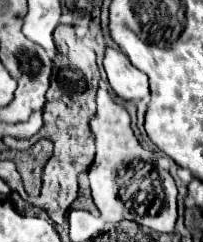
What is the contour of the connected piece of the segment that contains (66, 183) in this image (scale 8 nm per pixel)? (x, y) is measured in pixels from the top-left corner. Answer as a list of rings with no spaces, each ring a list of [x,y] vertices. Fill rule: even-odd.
[[[59,25],[53,35],[57,45],[57,57],[53,59],[51,87],[47,91],[47,105],[43,109],[43,127],[33,137],[33,139],[47,137],[55,145],[53,157],[43,169],[43,187],[41,195],[35,199],[35,205],[45,209],[47,215],[57,225],[63,225],[65,211],[77,199],[79,189],[77,175],[89,169],[95,157],[95,137],[89,129],[89,117],[93,117],[95,113],[95,95],[99,83],[99,67],[95,63],[95,51],[83,45],[83,41],[75,35],[75,31],[71,35],[71,31],[63,27],[65,25]]]

